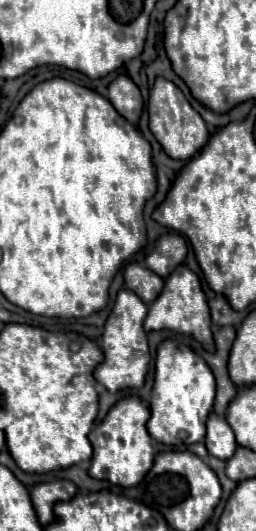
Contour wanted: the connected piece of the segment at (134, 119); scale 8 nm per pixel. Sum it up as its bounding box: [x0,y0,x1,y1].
[108,76,144,124]

